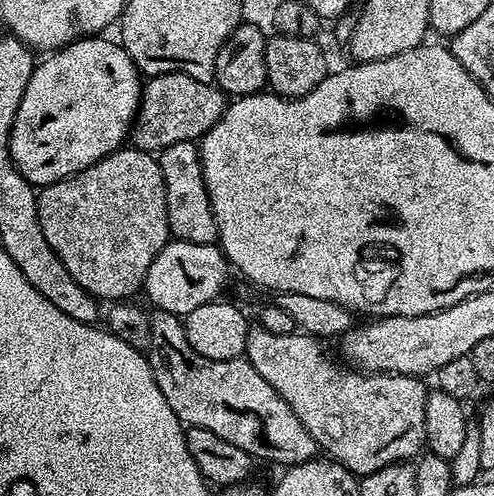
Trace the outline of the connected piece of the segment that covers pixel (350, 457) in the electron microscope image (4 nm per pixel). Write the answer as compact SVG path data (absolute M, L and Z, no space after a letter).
M256 324L249 329L244 354L250 365L258 368L258 376L262 376L262 380L266 380L266 384L270 384L270 388L274 388L274 392L278 392L278 396L282 396L282 400L286 400L286 404L290 404L294 416L298 416L298 420L306 428L306 432L310 432L310 436L316 442L317 447L333 462L342 463L351 474L363 476L370 472L378 472L378 468L392 466L395 462L408 462L415 459L426 446L424 429L426 428L426 400L428 399L429 391L427 389L424 390L423 384L420 383L423 381L419 377L410 374L374 374L349 368L343 361L337 360L335 362L324 351L323 345L325 343L319 337L312 337L312 335L307 333L297 332L286 336L274 336L274 332L266 332L260 325Z

